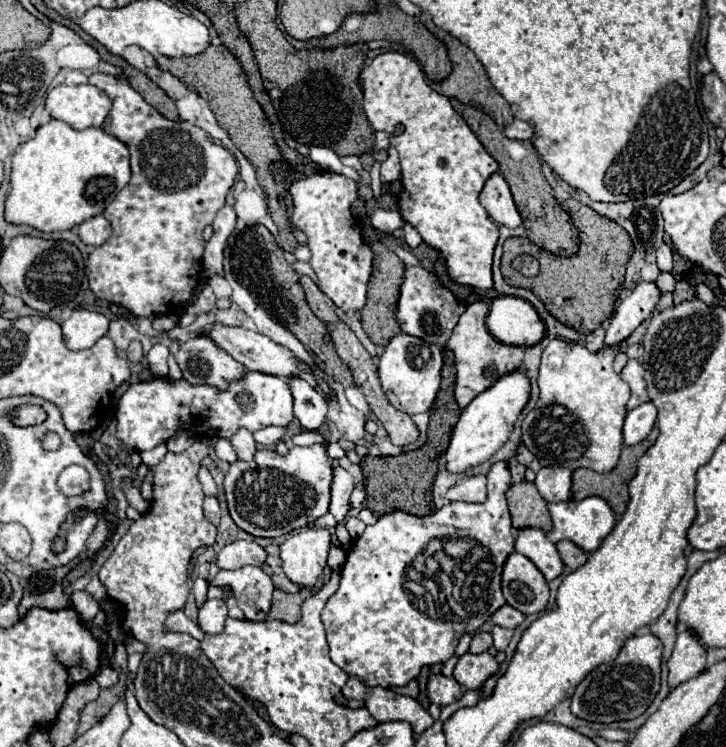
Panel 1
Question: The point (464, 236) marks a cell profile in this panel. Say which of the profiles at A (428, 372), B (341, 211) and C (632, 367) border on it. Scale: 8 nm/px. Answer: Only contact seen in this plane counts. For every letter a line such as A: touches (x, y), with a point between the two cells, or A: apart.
A: apart
B: apart
C: apart

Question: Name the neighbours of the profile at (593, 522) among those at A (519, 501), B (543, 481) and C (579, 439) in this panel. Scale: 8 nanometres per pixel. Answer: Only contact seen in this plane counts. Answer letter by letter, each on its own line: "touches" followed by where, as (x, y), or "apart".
A: touches (550, 518)
B: touches (558, 501)
C: apart

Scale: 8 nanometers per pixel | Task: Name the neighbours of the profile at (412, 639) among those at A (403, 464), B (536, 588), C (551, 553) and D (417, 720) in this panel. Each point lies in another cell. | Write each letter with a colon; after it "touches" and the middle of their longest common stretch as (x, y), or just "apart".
A: touches (407, 513)
B: touches (500, 577)
C: touches (514, 540)
D: touches (367, 684)

